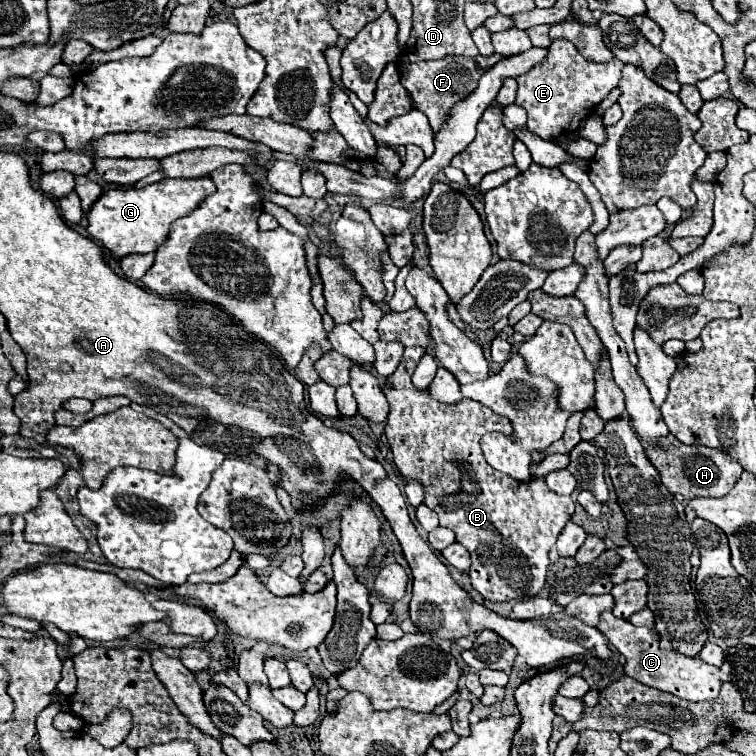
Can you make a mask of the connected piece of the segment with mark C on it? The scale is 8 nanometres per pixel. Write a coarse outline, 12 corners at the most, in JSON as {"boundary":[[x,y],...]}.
{"boundary":[[615,618],[607,638],[625,674],[691,702],[733,679],[667,648],[649,628]]}

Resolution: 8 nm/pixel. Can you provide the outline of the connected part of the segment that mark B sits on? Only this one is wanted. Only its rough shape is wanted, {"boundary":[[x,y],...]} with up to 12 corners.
{"boundary":[[385,378],[405,482],[471,554],[491,602],[535,598],[575,504],[493,470],[509,420]]}

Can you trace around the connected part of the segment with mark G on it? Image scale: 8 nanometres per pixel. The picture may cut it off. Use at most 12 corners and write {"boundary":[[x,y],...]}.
{"boundary":[[203,178],[107,190],[85,214],[113,256],[155,252],[215,194]]}

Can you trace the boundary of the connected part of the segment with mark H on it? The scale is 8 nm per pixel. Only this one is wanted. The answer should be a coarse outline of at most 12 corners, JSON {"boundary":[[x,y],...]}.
{"boundary":[[673,434],[645,448],[671,494],[721,498],[743,468]]}

